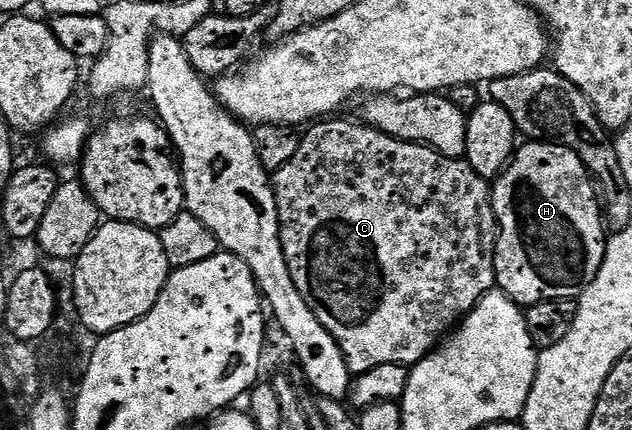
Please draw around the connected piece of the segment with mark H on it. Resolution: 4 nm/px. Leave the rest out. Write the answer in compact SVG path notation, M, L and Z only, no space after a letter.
M525 141L495 179L492 207L498 227L496 286L517 306L527 308L555 298L575 299L587 288L590 280L594 280L604 259L606 219L592 175L570 148L557 146L555 142Z

